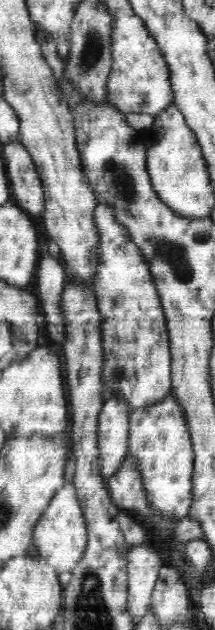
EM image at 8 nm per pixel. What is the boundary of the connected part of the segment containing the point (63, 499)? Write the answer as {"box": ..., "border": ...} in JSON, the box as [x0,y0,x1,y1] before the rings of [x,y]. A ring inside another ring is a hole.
{"box":[33,483,87,572],"border":[[[65,483],[55,493],[40,516],[33,530],[33,546],[41,556],[49,560],[57,572],[71,572],[82,559],[87,544],[87,523],[83,517],[75,485]]]}

